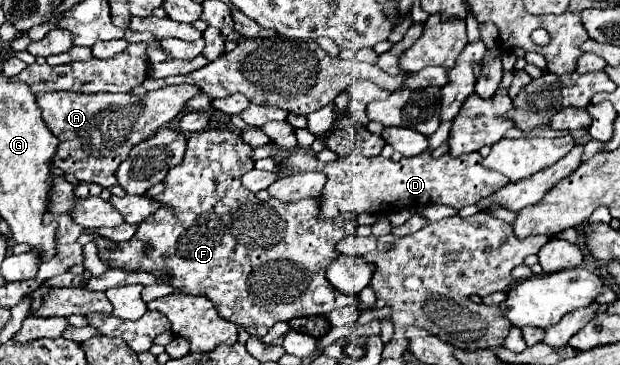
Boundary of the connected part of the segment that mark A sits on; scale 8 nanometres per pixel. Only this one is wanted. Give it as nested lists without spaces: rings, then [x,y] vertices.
[[[193,84],[165,86],[139,96],[131,106],[125,108],[125,94],[79,94],[61,90],[39,94],[37,104],[43,110],[43,120],[47,122],[49,130],[61,140],[57,152],[53,154],[53,164],[63,172],[73,174],[81,182],[93,182],[109,188],[117,184],[115,172],[129,156],[131,148],[175,120],[185,102],[197,94],[199,90]]]

